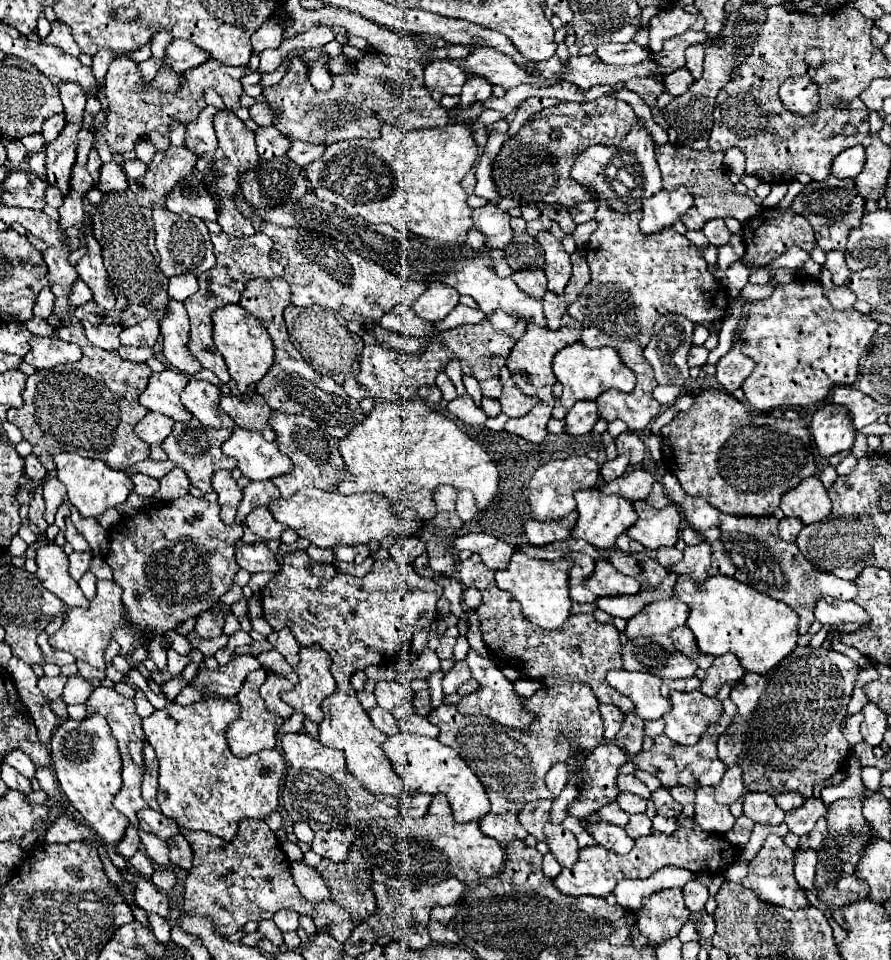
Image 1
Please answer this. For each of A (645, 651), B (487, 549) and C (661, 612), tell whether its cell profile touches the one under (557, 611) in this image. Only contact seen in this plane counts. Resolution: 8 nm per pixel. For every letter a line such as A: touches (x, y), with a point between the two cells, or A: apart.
A: apart
B: touches (508, 563)
C: apart

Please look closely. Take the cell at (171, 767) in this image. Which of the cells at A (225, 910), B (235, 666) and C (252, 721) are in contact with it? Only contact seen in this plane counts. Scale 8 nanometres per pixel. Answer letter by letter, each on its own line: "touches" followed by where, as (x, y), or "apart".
A: touches (219, 836)
B: touches (218, 696)
C: touches (227, 738)

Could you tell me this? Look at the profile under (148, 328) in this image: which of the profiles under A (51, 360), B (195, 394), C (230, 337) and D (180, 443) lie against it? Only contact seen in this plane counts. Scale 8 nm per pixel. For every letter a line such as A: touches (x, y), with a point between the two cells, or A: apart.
A: apart
B: apart
C: apart
D: apart

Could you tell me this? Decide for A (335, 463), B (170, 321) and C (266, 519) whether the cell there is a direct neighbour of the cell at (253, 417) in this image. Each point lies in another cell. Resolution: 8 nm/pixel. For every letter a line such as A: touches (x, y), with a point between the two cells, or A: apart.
A: touches (271, 426)
B: apart
C: apart

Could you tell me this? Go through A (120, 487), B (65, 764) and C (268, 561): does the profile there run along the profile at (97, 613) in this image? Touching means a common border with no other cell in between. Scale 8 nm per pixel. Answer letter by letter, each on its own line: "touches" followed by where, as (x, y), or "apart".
A: apart
B: apart
C: apart

